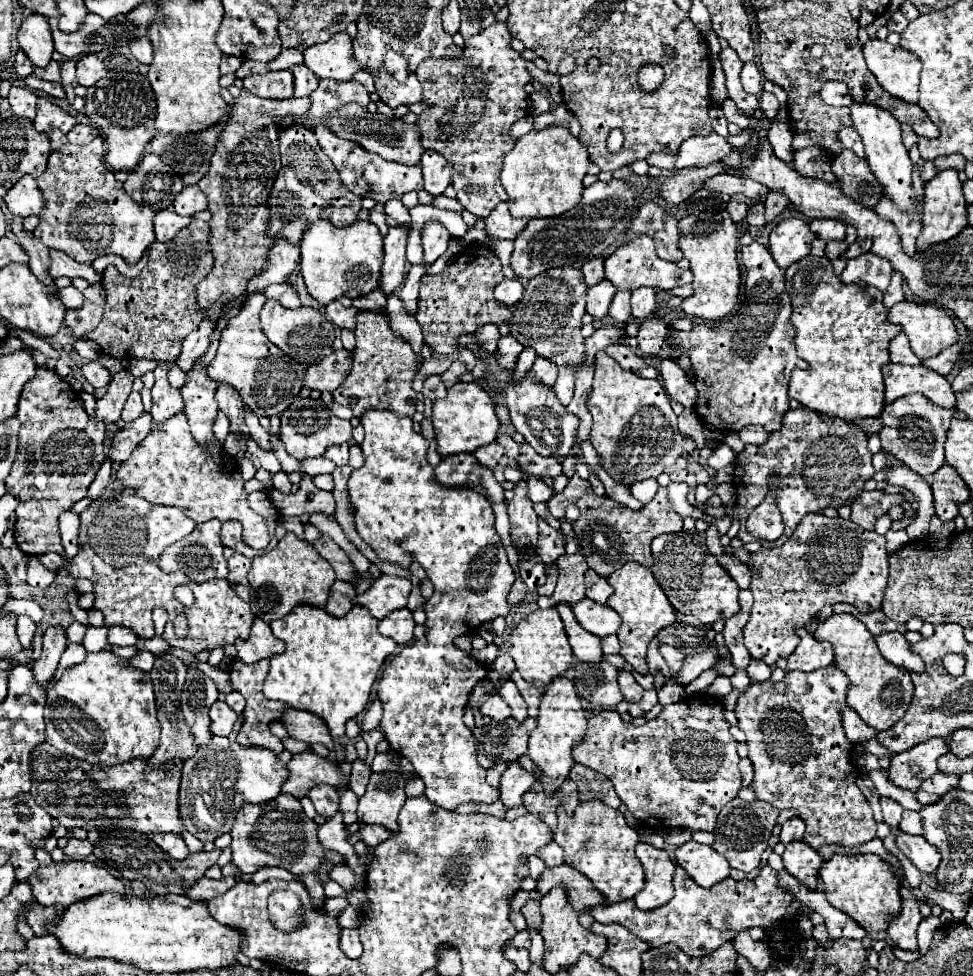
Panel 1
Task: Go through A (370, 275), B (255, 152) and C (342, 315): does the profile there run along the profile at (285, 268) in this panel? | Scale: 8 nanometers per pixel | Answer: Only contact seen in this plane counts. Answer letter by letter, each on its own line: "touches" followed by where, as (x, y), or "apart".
A: touches (299, 254)
B: touches (262, 271)
C: apart

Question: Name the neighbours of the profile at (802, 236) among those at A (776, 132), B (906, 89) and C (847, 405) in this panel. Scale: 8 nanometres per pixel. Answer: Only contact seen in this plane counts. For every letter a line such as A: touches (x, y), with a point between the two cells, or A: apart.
A: apart
B: apart
C: touches (796, 261)

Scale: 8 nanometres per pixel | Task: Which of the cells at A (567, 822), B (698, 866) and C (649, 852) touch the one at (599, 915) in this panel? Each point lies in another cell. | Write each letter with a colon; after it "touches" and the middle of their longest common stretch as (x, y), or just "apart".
A: touches (618, 902)
B: touches (696, 882)
C: touches (663, 904)

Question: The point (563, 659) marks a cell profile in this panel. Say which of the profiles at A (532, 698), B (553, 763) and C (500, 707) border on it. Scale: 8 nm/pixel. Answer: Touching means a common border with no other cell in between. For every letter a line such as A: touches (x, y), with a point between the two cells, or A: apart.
A: touches (526, 681)
B: touches (554, 678)
C: apart

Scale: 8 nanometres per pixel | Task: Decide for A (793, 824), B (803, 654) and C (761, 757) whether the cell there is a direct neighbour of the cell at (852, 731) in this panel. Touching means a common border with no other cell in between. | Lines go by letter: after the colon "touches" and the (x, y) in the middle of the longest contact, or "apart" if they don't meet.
A: apart
B: apart
C: touches (842, 725)

